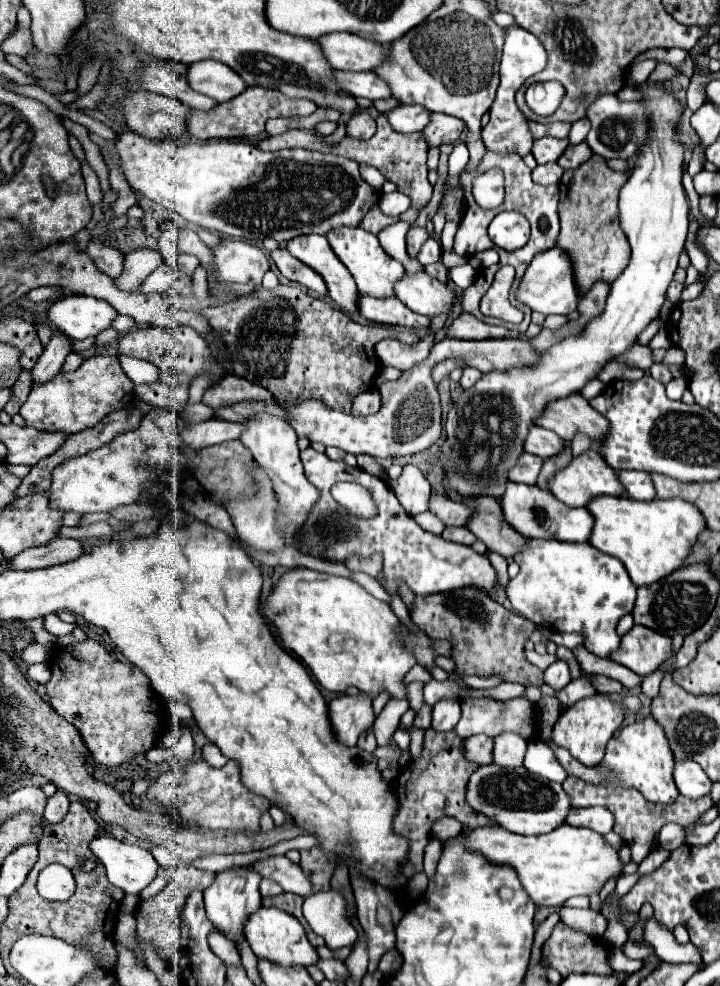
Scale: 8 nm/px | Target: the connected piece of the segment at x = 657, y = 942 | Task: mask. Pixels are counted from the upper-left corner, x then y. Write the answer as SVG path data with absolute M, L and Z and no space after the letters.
M649 918L643 922L643 942L651 944L655 954L669 964L697 964L699 968L703 968L703 958L699 954L699 948L695 948L695 944L687 942L687 944L679 944L673 936L673 932L669 928L665 928L663 924L659 924L655 918Z

